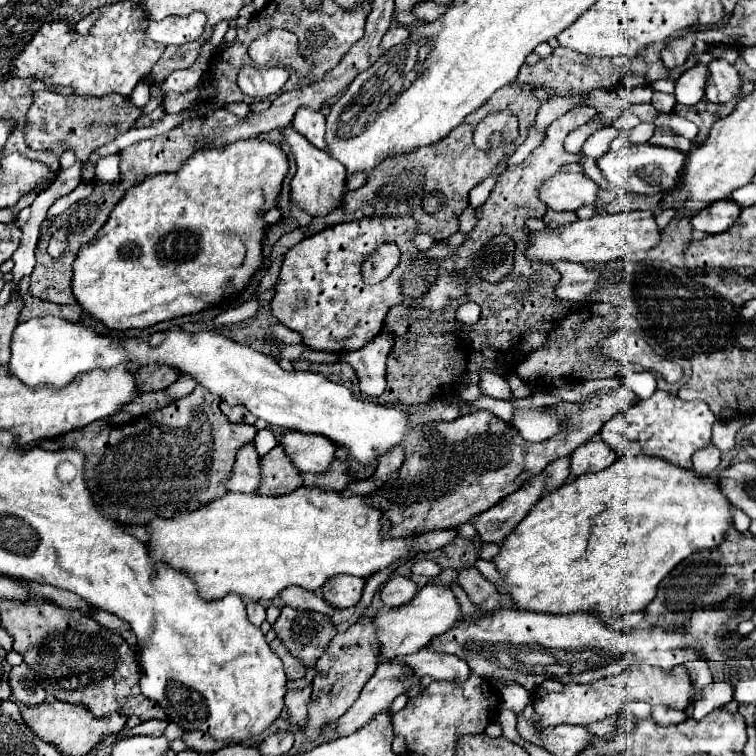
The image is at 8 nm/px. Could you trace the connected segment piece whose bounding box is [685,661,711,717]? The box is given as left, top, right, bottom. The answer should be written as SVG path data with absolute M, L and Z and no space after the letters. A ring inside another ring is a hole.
M695 661L695 663L689 663L689 665L687 665L687 669L689 669L691 681L693 681L693 685L695 685L695 699L693 699L693 703L691 703L691 705L685 709L687 717L691 717L693 705L695 705L697 697L699 697L701 689L705 689L705 687L707 687L707 683L709 683L707 679L711 679L711 677L709 677L709 671L707 671L707 663L703 663L703 661Z

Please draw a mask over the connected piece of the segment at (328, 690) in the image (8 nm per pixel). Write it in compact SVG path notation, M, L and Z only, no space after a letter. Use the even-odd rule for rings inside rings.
M365 615L355 625L351 625L345 633L337 633L335 639L329 643L327 651L317 661L315 669L317 675L313 679L313 693L309 703L309 721L305 727L305 737L309 741L319 739L321 729L329 723L335 723L351 705L357 701L359 691L371 679L371 673L377 669L377 653L379 641L373 625L373 617Z

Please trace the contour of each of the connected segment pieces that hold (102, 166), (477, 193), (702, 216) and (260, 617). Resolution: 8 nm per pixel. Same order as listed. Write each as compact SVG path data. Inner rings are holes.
M113 153L107 157L101 157L95 167L95 181L111 183L119 177L119 165L121 165L121 153Z
M489 175L489 177L483 179L479 185L475 185L475 189L471 189L471 193L469 193L469 205L471 205L473 209L477 209L479 205L483 205L483 203L489 199L489 193L493 191L495 183L499 181L499 177L501 177L501 175Z
M715 201L715 205L709 205L701 213L695 213L691 217L691 225L697 231L715 235L727 231L737 221L739 213L741 209L735 201Z
M249 601L247 603L247 615L249 615L249 621L259 627L263 621L265 621L265 607L257 601Z

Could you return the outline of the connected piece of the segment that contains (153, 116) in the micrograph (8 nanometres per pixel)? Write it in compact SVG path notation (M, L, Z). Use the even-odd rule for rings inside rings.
M165 99L159 103L159 107L155 109L155 111L151 111L147 117L143 117L143 119L137 119L135 121L135 125L133 127L147 127L147 125L151 125L153 121L157 121L157 119L161 119L163 115L165 115L165 109L163 109L163 103L165 103Z

